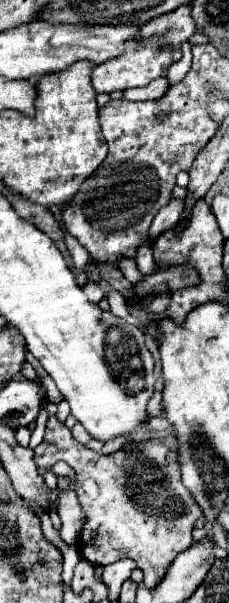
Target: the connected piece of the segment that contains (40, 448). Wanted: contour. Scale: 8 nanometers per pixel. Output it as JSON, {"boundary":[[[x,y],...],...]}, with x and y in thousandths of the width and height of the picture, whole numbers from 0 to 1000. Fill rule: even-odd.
{"boundary":[[[223,688],[197,728],[162,738],[144,765],[162,774],[223,774],[266,761],[328,778],[328,818],[371,851],[371,867],[336,897],[354,924],[397,934],[415,934],[415,917],[467,917],[467,934],[572,924],[624,947],[633,970],[677,973],[764,920],[843,904],[834,881],[886,851],[790,801],[755,708],[712,692],[651,692],[642,715],[651,728],[572,731],[502,751],[432,755],[328,731],[310,711]]]}

